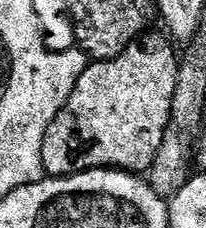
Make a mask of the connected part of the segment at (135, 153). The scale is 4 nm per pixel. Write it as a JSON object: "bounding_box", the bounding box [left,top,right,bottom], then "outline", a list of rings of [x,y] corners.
{"bounding_box":[42,32,180,177],"outline":[[[152,32],[132,41],[122,55],[109,61],[92,61],[82,71],[70,99],[50,123],[42,143],[42,163],[48,177],[68,177],[91,169],[122,169],[137,175],[151,170],[158,147],[162,147],[162,135],[166,135],[180,70],[173,42],[163,32]]]}

